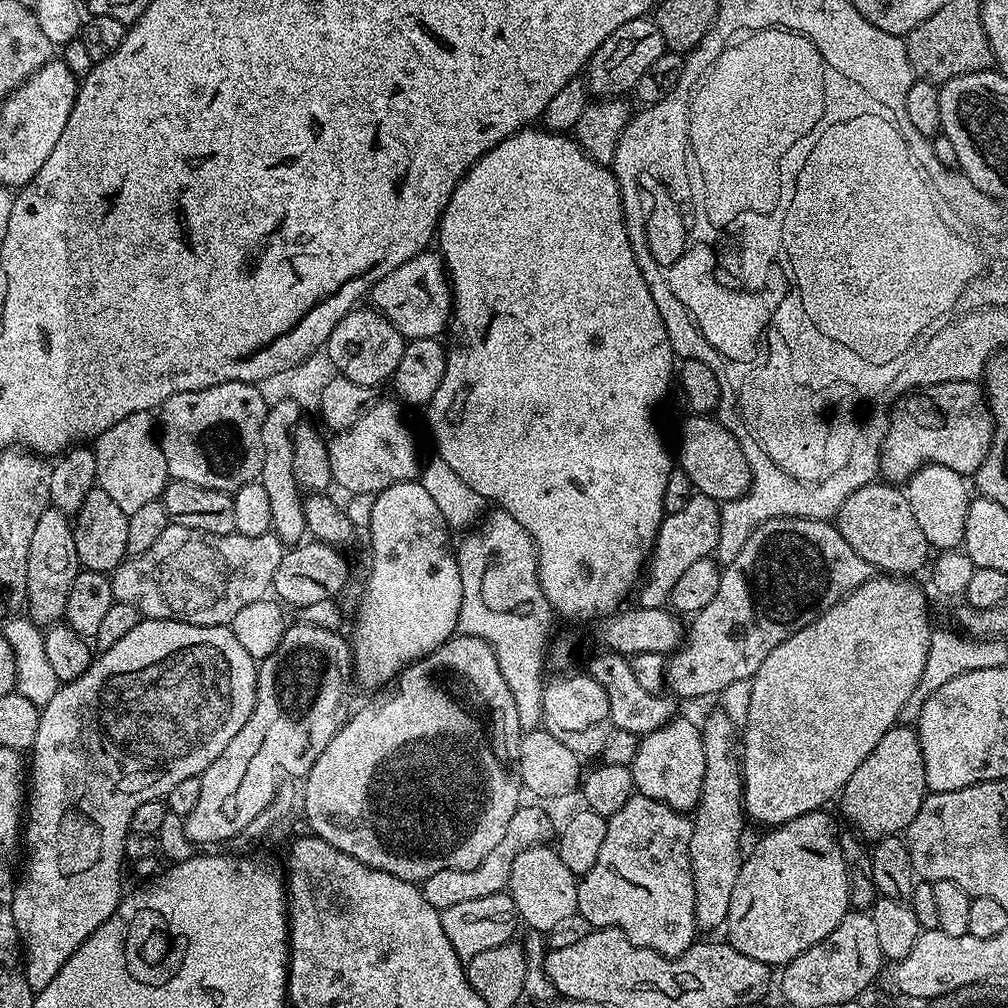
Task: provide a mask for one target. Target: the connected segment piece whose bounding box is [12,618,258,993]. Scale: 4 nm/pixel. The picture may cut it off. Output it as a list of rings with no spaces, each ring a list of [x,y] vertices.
[[[141,619],[130,634],[125,634],[119,642],[114,642],[114,646],[103,649],[93,659],[92,665],[78,679],[70,681],[68,684],[61,684],[60,688],[40,708],[40,721],[38,722],[38,734],[34,734],[34,742],[30,749],[30,783],[26,788],[26,827],[22,832],[22,840],[28,844],[28,869],[24,872],[24,881],[17,883],[12,889],[12,913],[14,914],[14,926],[16,933],[20,936],[22,945],[22,963],[24,966],[24,977],[33,993],[41,992],[46,986],[50,986],[50,978],[66,966],[70,954],[116,913],[122,899],[120,892],[120,871],[126,865],[124,855],[124,843],[130,835],[130,825],[134,818],[134,810],[142,806],[142,802],[151,800],[164,800],[178,782],[183,782],[185,778],[194,778],[200,773],[205,772],[230,746],[230,738],[246,726],[246,718],[254,710],[256,701],[256,670],[258,664],[245,647],[238,642],[228,626],[198,626],[197,624],[187,624],[181,620],[150,620]]]

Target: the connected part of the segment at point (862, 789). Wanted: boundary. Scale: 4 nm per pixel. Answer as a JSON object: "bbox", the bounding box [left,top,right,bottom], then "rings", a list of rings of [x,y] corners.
{"bbox":[838,726,928,842],"rings":[[[897,726],[882,734],[882,742],[878,742],[878,746],[870,750],[866,762],[850,774],[850,782],[846,782],[844,791],[840,793],[838,805],[845,818],[853,824],[849,825],[861,837],[875,842],[884,836],[894,836],[907,830],[928,791],[922,746],[916,737],[915,727]]]}

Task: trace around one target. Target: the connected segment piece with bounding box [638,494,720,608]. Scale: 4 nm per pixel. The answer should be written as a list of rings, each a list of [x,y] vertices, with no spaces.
[[[694,494],[686,507],[678,514],[667,514],[660,524],[656,541],[652,543],[652,554],[648,558],[642,583],[638,588],[641,608],[663,608],[672,599],[674,585],[678,577],[694,562],[712,556],[718,546],[720,537],[720,504],[714,498]]]

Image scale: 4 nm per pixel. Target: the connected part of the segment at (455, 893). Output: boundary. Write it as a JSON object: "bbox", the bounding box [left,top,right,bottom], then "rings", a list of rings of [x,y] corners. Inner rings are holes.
{"bbox":[422,803,552,910],"rings":[[[525,803],[514,814],[514,818],[510,818],[510,826],[506,826],[506,834],[502,834],[502,842],[498,842],[498,846],[494,846],[494,850],[490,850],[490,854],[486,854],[486,858],[478,862],[478,866],[461,872],[438,870],[438,874],[430,874],[430,878],[423,880],[422,891],[426,902],[443,910],[450,906],[458,906],[458,902],[470,902],[470,898],[486,898],[495,892],[505,891],[514,858],[522,854],[522,850],[543,845],[551,828],[552,824],[542,809]]]}

